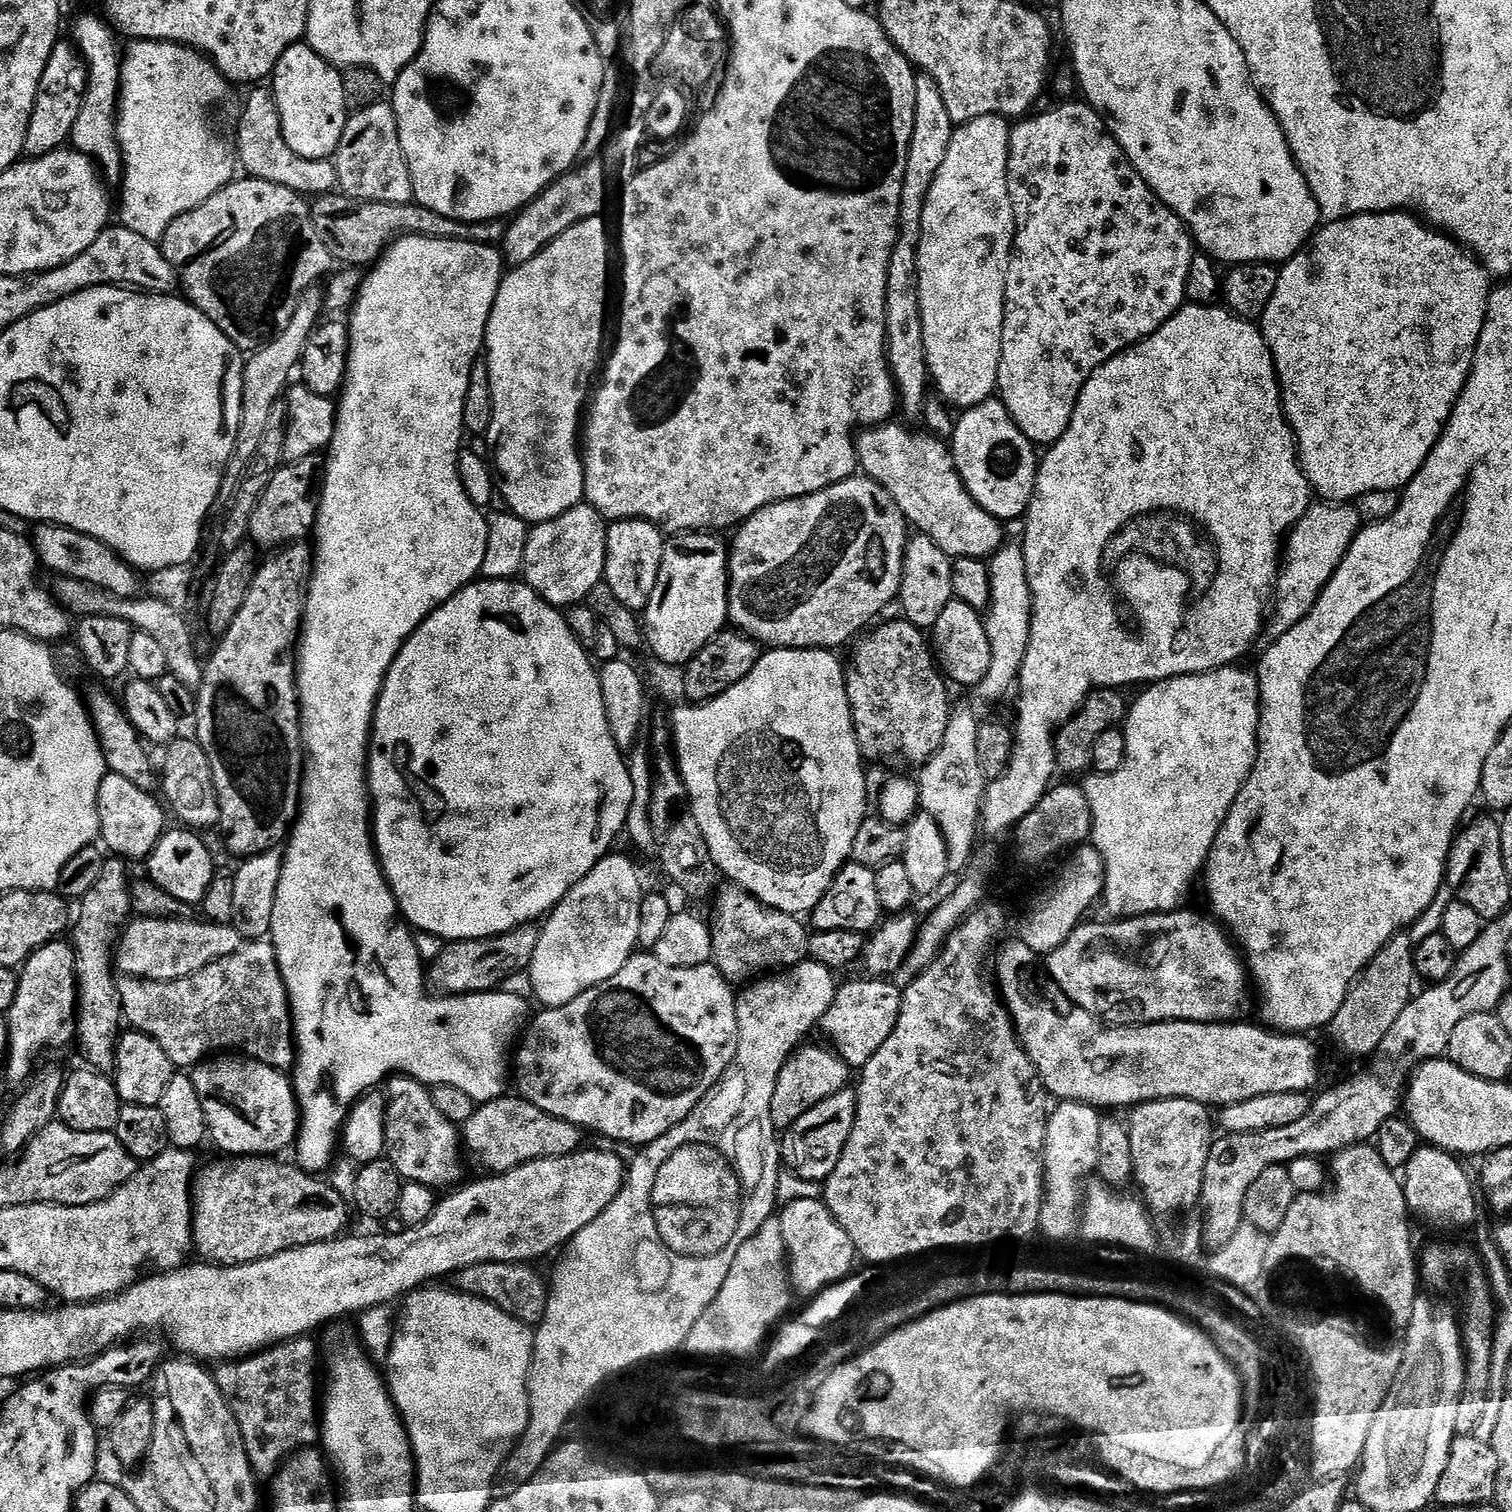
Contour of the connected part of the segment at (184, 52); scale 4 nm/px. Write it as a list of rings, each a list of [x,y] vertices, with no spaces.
[[[134,40],[131,41],[127,45],[128,49],[123,49],[122,52],[122,63],[120,65],[120,82],[118,85],[118,111],[115,113],[114,119],[116,122],[116,143],[120,149],[120,158],[122,161],[122,169],[124,168],[124,189],[120,192],[120,220],[119,223],[123,225],[125,228],[129,228],[130,230],[134,230],[134,234],[142,234],[142,238],[146,238],[147,240],[155,240],[159,241],[161,237],[163,237],[164,232],[168,229],[169,224],[172,223],[173,220],[177,220],[179,216],[185,216],[187,212],[190,210],[194,210],[197,208],[202,202],[206,202],[211,198],[215,192],[217,192],[218,189],[224,187],[225,184],[229,183],[233,179],[234,173],[232,173],[232,164],[233,161],[230,159],[228,161],[228,156],[226,153],[224,153],[224,144],[220,140],[216,140],[216,132],[214,129],[212,129],[212,124],[210,121],[208,121],[208,107],[211,106],[212,103],[215,102],[215,100],[220,100],[224,96],[224,91],[227,90],[227,88],[230,88],[229,81],[225,80],[222,73],[217,70],[213,64],[211,64],[211,61],[208,59],[207,56],[204,55],[202,52],[197,52],[194,48],[188,48],[185,46],[185,44],[172,44],[168,40]]]

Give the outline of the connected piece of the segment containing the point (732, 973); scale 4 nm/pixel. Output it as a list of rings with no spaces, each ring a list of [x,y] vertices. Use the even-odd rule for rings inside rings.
[[[731,882],[725,885],[711,901],[710,927],[713,938],[712,960],[729,982],[740,986],[765,974],[792,968],[808,956],[810,932],[799,924],[801,921],[797,917],[766,906],[745,888],[737,888]]]

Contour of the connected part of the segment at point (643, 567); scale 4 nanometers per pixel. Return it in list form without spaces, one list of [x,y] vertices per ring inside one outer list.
[[[629,518],[617,520],[607,525],[608,545],[606,546],[606,562],[603,579],[614,590],[618,602],[622,602],[637,614],[643,613],[648,604],[650,594],[654,590],[654,582],[658,582],[658,570],[664,553],[665,533],[651,520]]]

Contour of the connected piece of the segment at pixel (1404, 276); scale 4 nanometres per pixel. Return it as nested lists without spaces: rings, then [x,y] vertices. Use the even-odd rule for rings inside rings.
[[[1408,210],[1359,212],[1356,216],[1347,216],[1345,220],[1334,220],[1325,223],[1300,251],[1295,252],[1290,259],[1283,261],[1280,268],[1280,277],[1278,278],[1278,290],[1274,290],[1274,298],[1270,298],[1270,302],[1266,306],[1262,317],[1262,331],[1264,333],[1264,340],[1272,352],[1272,361],[1276,364],[1276,375],[1280,378],[1284,415],[1287,416],[1288,423],[1292,425],[1300,457],[1300,466],[1303,468],[1305,476],[1308,477],[1309,485],[1314,489],[1315,495],[1316,492],[1320,495],[1317,497],[1323,498],[1328,502],[1356,502],[1361,497],[1367,495],[1368,492],[1380,490],[1397,491],[1403,489],[1415,478],[1420,467],[1426,462],[1426,458],[1432,453],[1432,448],[1438,442],[1440,433],[1444,431],[1445,424],[1452,417],[1452,408],[1456,405],[1456,399],[1462,394],[1464,383],[1468,381],[1468,375],[1472,373],[1472,363],[1476,357],[1476,347],[1480,341],[1484,324],[1488,321],[1488,295],[1491,294],[1492,290],[1493,285],[1490,283],[1488,271],[1472,255],[1471,251],[1465,250],[1451,236],[1437,230],[1435,227],[1429,226],[1421,217]]]

